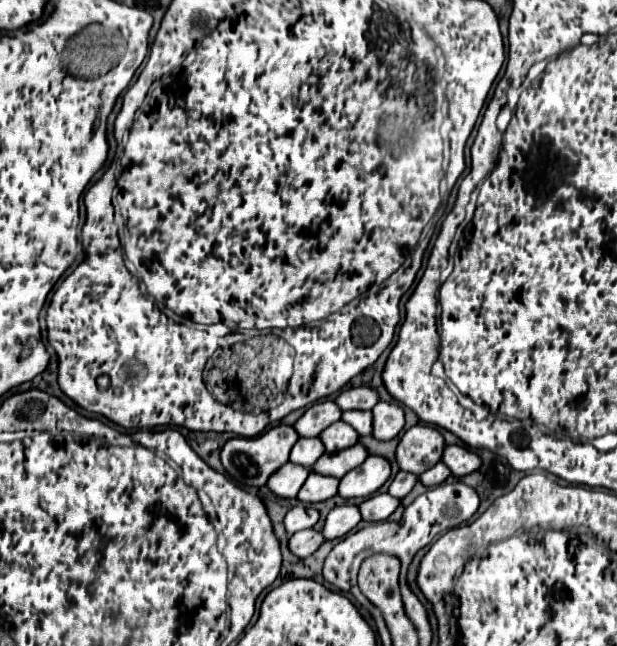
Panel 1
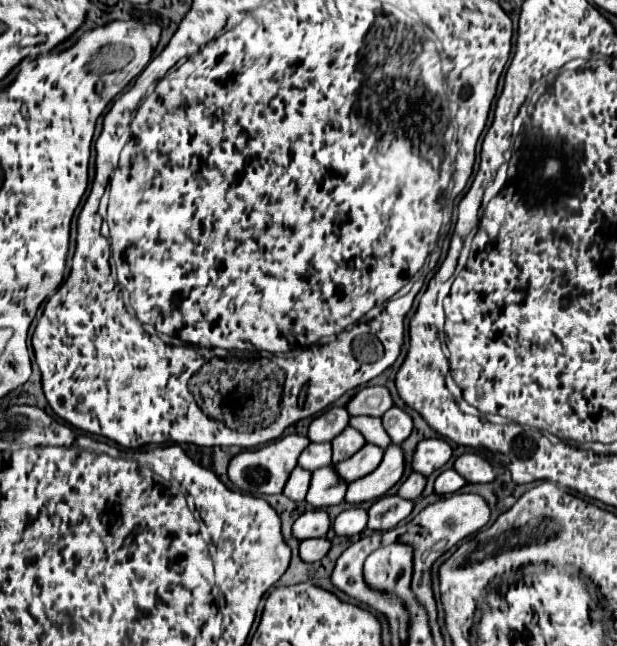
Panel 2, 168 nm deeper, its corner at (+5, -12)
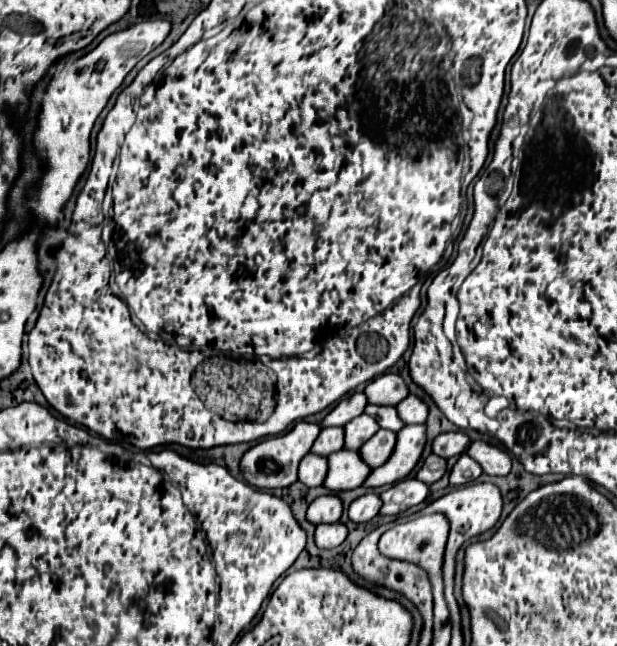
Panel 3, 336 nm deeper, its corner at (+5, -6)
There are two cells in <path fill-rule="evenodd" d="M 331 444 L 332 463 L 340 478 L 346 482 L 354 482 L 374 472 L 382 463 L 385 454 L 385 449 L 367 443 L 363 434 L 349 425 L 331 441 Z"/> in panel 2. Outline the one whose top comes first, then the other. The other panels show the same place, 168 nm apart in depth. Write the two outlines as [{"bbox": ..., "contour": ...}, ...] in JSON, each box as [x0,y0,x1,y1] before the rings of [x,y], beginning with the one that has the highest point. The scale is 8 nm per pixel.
[{"bbox":[331,425,366,465],"contour":[[[348,425],[347,428],[331,441],[333,450],[332,463],[336,465],[340,461],[351,458],[366,443],[363,434],[360,431],[356,431],[356,428],[353,428],[353,426]]]},{"bbox":[336,443,385,482],"contour":[[[366,443],[351,458],[336,464],[336,471],[339,472],[340,478],[346,480],[346,482],[354,482],[354,480],[374,472],[378,465],[382,463],[384,454],[385,449],[376,446],[376,444]]]}]

